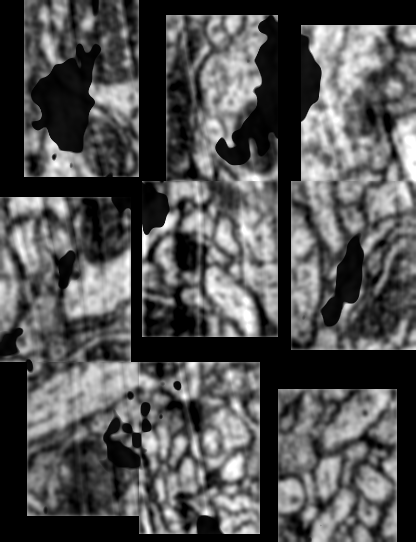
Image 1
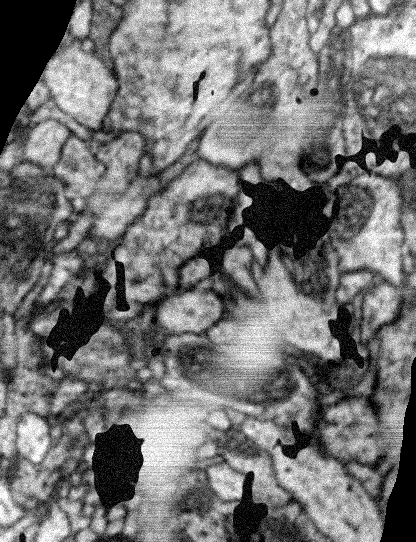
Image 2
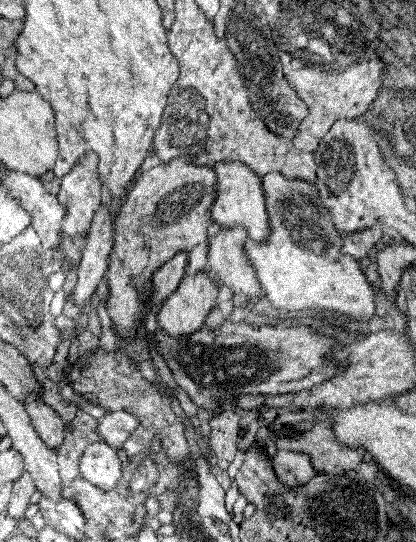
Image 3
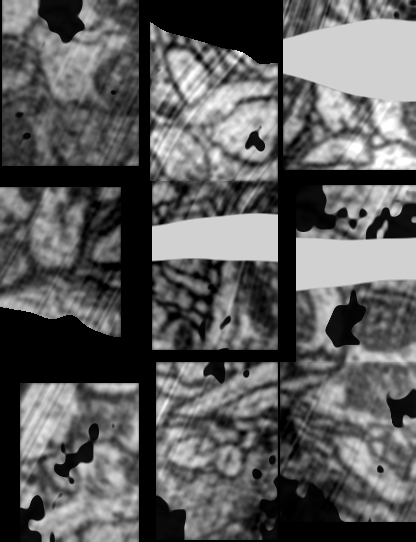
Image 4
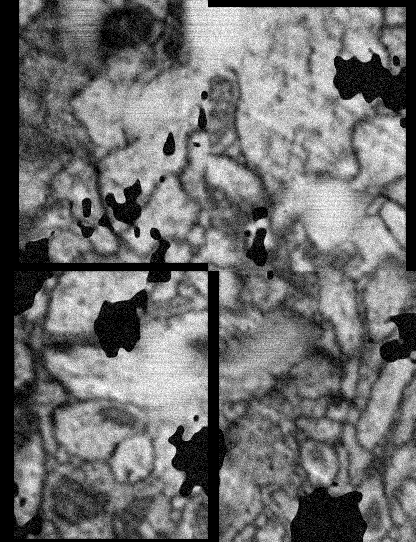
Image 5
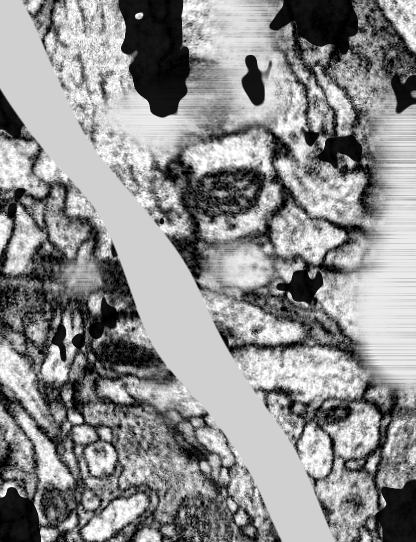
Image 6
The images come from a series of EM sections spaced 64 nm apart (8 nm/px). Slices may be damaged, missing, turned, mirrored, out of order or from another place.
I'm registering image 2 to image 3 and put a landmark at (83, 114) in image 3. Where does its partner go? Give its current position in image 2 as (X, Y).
(143, 101)

